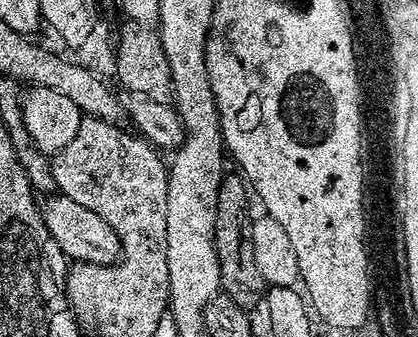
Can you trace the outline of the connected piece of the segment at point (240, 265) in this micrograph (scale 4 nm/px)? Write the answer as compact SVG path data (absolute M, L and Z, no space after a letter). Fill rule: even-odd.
M226 174L217 190L217 204L215 205L215 233L213 244L219 261L219 277L221 291L235 301L235 305L246 309L262 302L267 290L265 278L259 273L255 265L255 248L251 245L251 229L253 219L249 215L249 199L251 191L246 180L240 174Z

